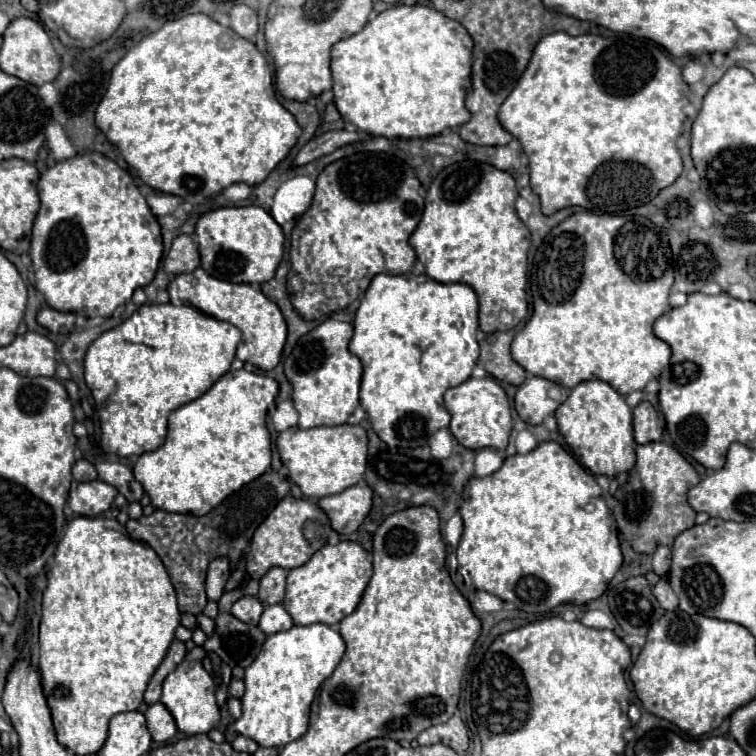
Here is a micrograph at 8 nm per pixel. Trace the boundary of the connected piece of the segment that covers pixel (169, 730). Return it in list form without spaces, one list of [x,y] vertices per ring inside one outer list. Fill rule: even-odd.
[[[161,702],[149,706],[149,710],[145,712],[145,718],[147,718],[147,728],[155,742],[165,744],[175,736],[175,732],[177,732],[175,720],[171,718],[171,712]]]

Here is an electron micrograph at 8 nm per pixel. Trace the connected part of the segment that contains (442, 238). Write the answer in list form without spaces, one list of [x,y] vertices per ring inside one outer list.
[[[473,160],[457,162],[439,172],[431,182],[425,196],[425,210],[419,226],[409,238],[409,244],[417,252],[419,262],[425,266],[425,274],[437,282],[461,282],[475,290],[479,298],[479,328],[483,332],[497,332],[501,328],[499,314],[507,310],[513,316],[513,324],[519,324],[527,316],[527,256],[531,234],[515,212],[517,188],[511,174],[497,170],[491,164]]]

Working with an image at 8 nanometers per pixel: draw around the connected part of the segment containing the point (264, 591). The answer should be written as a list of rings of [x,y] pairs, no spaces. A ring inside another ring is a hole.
[[[275,566],[261,578],[261,588],[259,588],[257,598],[259,598],[259,602],[263,606],[271,606],[271,604],[281,604],[283,602],[285,576],[287,576],[287,570]]]

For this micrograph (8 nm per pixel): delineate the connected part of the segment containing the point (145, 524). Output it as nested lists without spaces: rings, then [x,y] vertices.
[[[265,472],[263,476],[259,476],[259,480],[249,482],[247,486],[243,486],[241,490],[225,498],[217,506],[217,510],[213,508],[209,514],[201,518],[191,514],[169,514],[165,510],[155,510],[151,516],[129,520],[125,528],[133,540],[149,544],[167,566],[167,572],[171,574],[171,582],[177,592],[179,610],[197,616],[203,612],[207,604],[203,584],[205,584],[209,562],[217,556],[229,558],[231,570],[235,570],[257,526],[287,494],[289,494],[289,482],[281,478],[277,472]]]

